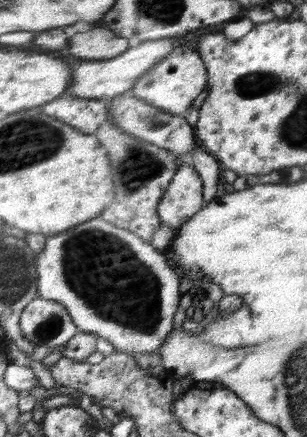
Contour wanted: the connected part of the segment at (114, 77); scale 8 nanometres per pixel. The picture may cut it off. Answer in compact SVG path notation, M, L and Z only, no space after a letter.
M175 37L160 38L140 43L136 47L129 47L126 52L112 59L82 61L75 65L72 73L72 85L65 93L74 95L74 98L84 99L106 99L112 100L122 93L128 92L136 85L136 79L140 79L147 71L152 69L163 57L170 54L172 50L182 45Z

